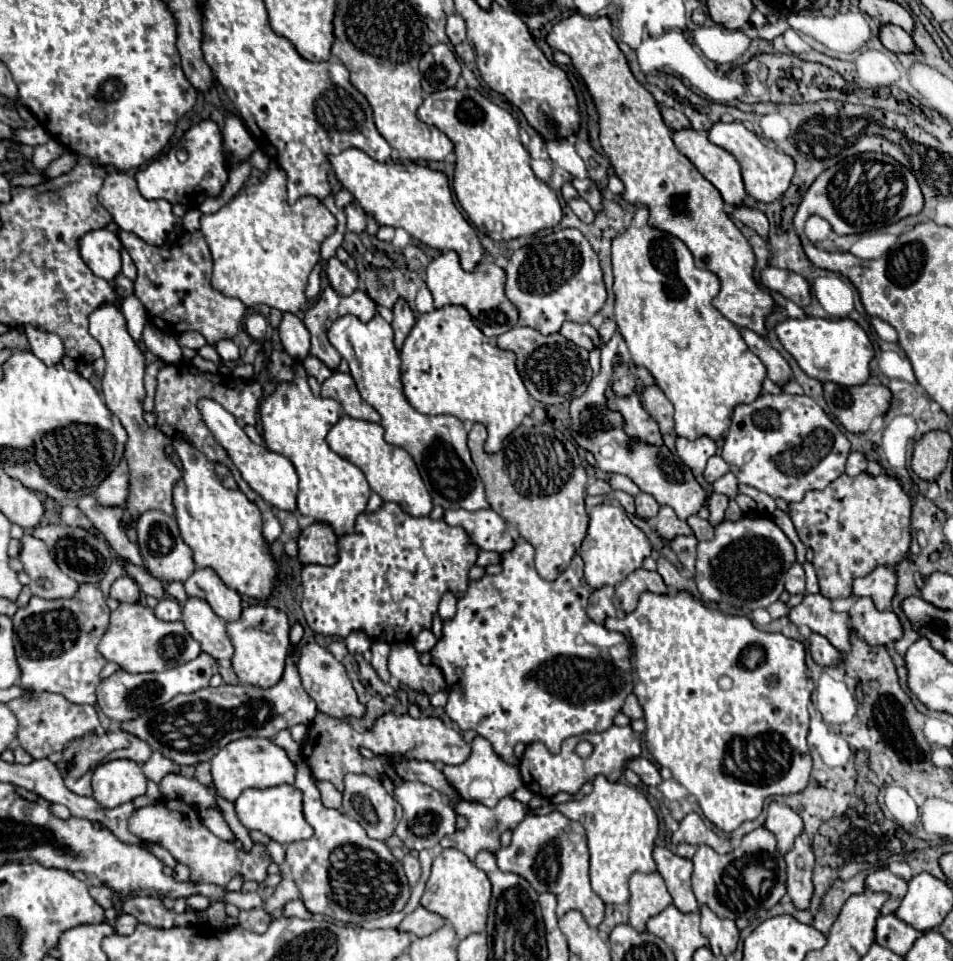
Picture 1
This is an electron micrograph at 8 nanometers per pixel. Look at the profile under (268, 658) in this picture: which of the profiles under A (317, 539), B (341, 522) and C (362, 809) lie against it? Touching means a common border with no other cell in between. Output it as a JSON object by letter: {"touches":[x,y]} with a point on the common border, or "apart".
{"A":"apart","B":"apart","C":"apart"}

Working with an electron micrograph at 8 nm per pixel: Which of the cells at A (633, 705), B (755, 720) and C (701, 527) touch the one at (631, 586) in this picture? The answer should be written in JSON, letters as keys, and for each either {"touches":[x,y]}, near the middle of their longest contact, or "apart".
{"A":"apart","B":{"touches":[640,596]},"C":"apart"}

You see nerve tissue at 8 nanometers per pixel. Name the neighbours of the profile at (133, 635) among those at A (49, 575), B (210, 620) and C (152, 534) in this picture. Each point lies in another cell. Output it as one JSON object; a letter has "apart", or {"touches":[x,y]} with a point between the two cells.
{"A":"apart","B":{"touches":[191,635]},"C":"apart"}

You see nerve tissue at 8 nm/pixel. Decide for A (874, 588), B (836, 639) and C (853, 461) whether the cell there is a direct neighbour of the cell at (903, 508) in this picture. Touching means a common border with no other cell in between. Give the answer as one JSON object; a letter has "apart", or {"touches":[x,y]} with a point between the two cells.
{"A":{"touches":[869,573]},"B":{"touches":[826,595]},"C":{"touches":[855,475]}}

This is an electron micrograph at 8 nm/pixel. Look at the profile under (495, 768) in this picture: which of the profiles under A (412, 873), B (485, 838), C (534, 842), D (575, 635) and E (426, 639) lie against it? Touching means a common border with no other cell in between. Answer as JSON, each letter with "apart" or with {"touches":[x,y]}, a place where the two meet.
{"A":"apart","B":{"touches":[498,802]},"C":"apart","D":{"touches":[494,750]},"E":"apart"}

